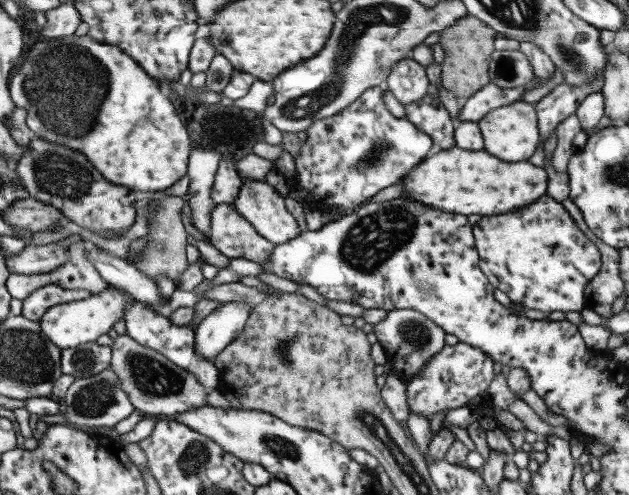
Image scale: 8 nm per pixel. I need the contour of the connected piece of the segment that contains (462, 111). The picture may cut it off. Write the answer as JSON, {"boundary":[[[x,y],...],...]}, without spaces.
{"boundary":[[[493,83],[486,84],[471,97],[461,100],[457,119],[478,122],[487,112],[521,100],[527,87],[501,89]]]}

